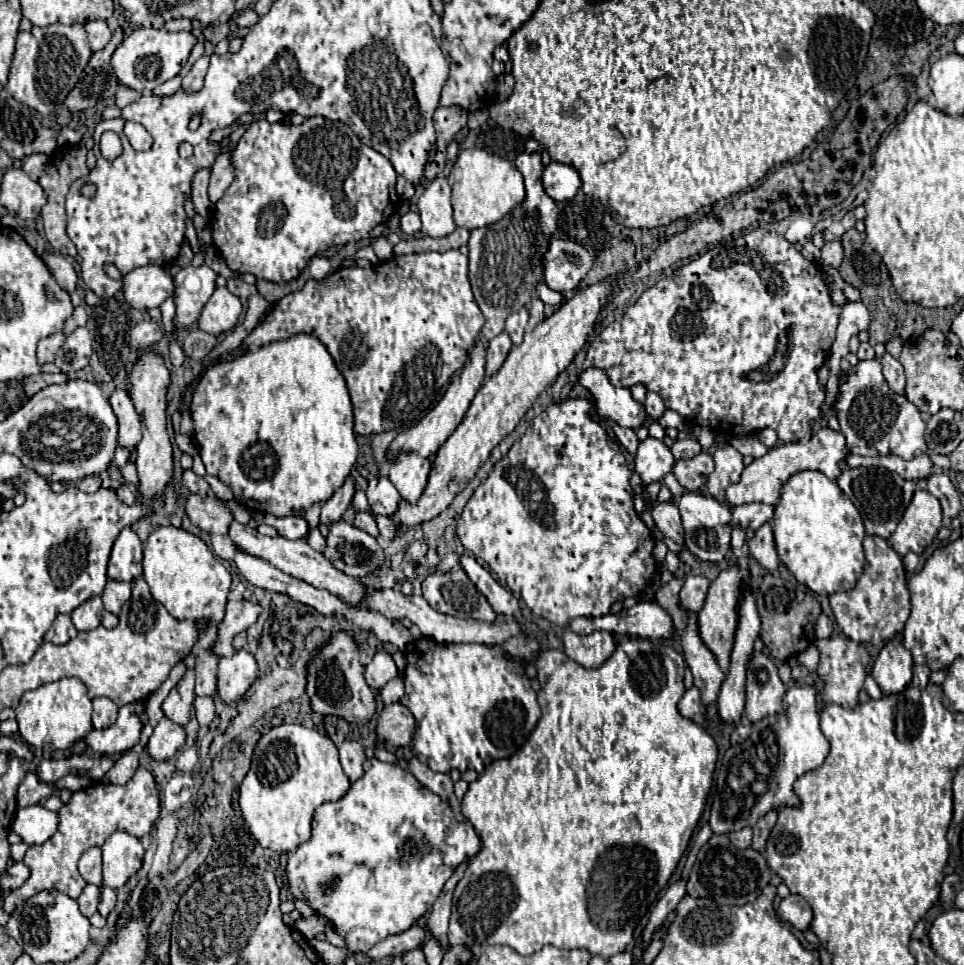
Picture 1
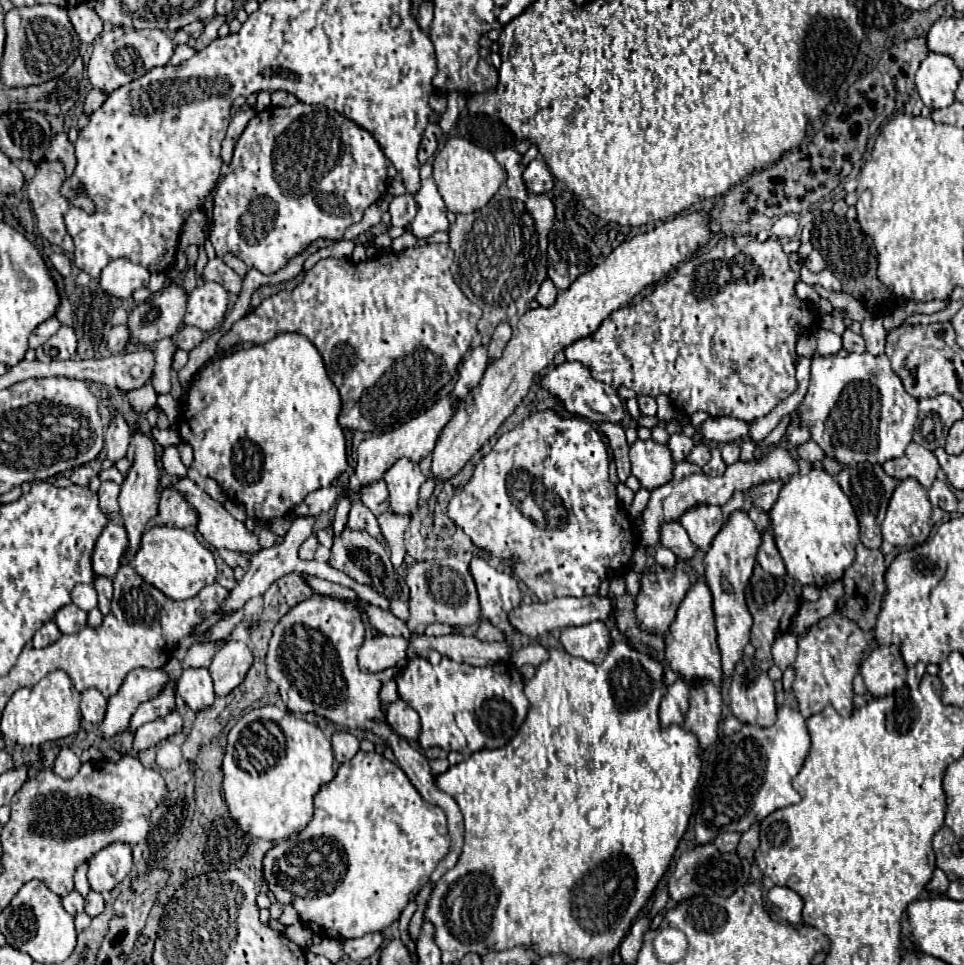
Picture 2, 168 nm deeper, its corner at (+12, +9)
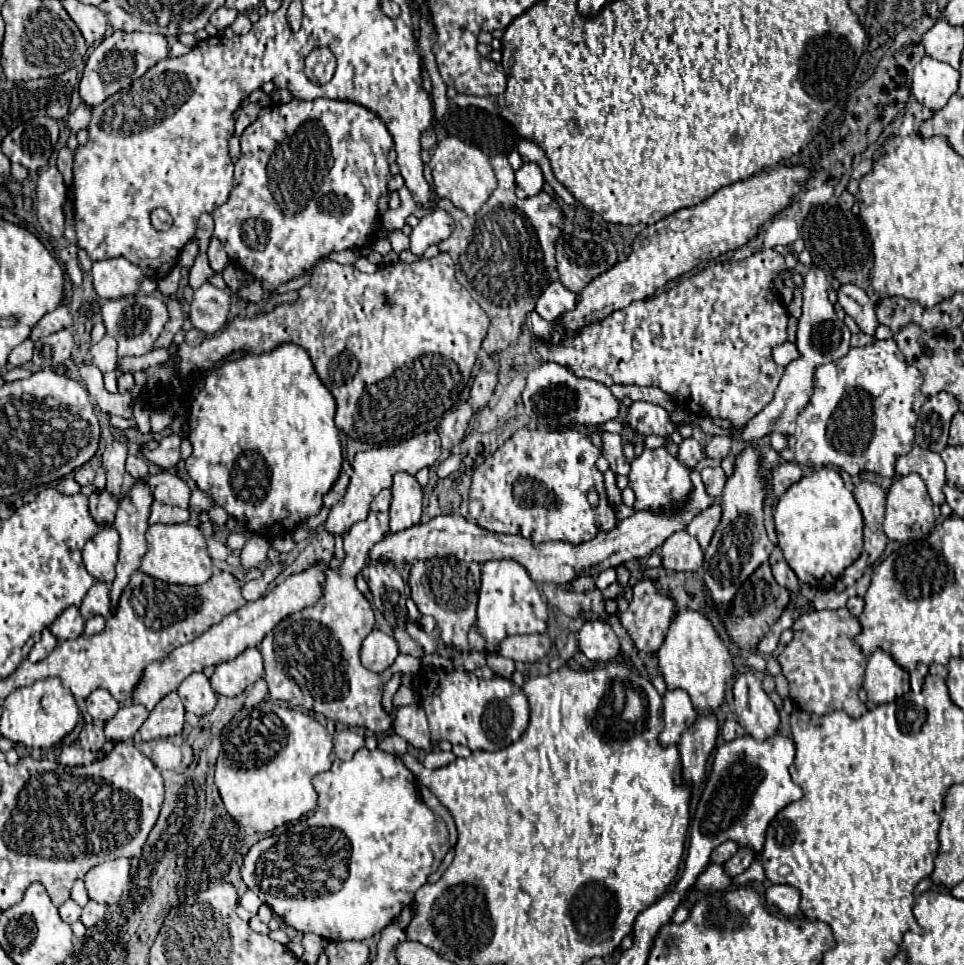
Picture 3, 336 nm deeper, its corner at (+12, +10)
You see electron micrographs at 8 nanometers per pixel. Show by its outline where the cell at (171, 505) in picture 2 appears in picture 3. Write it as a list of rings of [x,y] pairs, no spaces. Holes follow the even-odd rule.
[[[160,501],[152,503],[150,525],[152,523],[164,523],[164,525],[170,525],[170,523],[188,523],[188,519],[190,519],[190,513],[186,509],[182,509],[182,507],[166,505],[166,503],[160,503]]]

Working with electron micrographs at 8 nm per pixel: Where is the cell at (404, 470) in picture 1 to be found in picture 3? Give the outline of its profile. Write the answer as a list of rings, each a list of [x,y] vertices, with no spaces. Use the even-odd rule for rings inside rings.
[[[398,471],[392,483],[390,531],[398,533],[402,529],[418,525],[420,515],[422,515],[422,487],[414,475]]]

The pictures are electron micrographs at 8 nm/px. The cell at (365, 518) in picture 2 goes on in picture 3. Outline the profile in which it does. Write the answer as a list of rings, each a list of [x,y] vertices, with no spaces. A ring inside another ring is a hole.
[[[370,511],[364,521],[354,523],[344,535],[344,559],[342,559],[340,567],[336,571],[328,569],[324,575],[320,601],[282,619],[272,631],[272,647],[270,649],[264,649],[264,641],[262,641],[260,653],[264,657],[264,673],[266,673],[266,683],[268,683],[272,699],[286,701],[292,707],[300,707],[304,711],[322,713],[326,719],[340,721],[352,729],[362,727],[372,733],[388,733],[392,729],[392,715],[386,713],[382,707],[382,689],[394,673],[420,673],[422,661],[412,655],[400,655],[398,661],[390,669],[386,669],[382,673],[374,673],[374,671],[368,671],[360,663],[360,657],[358,657],[360,645],[366,635],[370,633],[370,629],[374,629],[374,613],[372,613],[372,607],[366,601],[366,597],[356,587],[356,573],[366,563],[370,549],[378,541],[382,541],[386,537],[386,533],[388,533],[388,513]]]

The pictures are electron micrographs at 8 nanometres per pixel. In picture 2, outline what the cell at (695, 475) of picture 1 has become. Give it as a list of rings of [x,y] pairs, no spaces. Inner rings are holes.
[[[698,444],[688,456],[688,462],[694,462],[698,466],[704,466],[708,460],[710,460],[710,446],[706,444]]]

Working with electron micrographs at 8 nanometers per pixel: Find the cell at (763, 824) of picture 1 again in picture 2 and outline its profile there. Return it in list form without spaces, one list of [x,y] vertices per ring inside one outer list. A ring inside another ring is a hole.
[[[758,822],[750,826],[750,830],[746,830],[740,838],[740,844],[738,844],[738,856],[740,858],[754,858],[754,852],[758,848]]]

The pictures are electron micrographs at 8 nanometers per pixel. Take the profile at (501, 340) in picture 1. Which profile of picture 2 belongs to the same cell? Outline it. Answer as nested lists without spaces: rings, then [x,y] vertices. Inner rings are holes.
[[[478,346],[478,348],[472,348],[472,352],[466,356],[466,360],[460,364],[460,370],[458,370],[458,382],[452,390],[452,396],[454,396],[454,408],[458,408],[460,400],[464,400],[468,396],[468,392],[478,386],[486,366],[488,366],[488,348],[486,346]]]

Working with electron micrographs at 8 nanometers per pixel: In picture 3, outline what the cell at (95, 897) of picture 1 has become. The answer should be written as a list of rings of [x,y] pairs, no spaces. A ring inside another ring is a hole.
[[[68,899],[66,903],[60,905],[60,917],[66,921],[66,923],[74,923],[80,919],[80,913],[82,913],[82,907],[78,903],[74,903],[72,899]]]

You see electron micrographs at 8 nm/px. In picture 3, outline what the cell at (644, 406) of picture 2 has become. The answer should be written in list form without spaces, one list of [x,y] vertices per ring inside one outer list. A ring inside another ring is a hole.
[[[634,401],[628,409],[626,421],[640,435],[670,435],[672,431],[676,431],[676,425],[670,425],[668,411],[646,401]]]

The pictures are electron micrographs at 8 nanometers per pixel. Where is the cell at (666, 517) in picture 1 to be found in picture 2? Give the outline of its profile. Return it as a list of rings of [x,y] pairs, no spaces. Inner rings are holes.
[[[668,522],[668,524],[662,526],[660,544],[664,548],[672,550],[682,560],[694,558],[694,552],[696,552],[696,546],[690,542],[686,530],[682,530],[682,526],[678,522]]]

